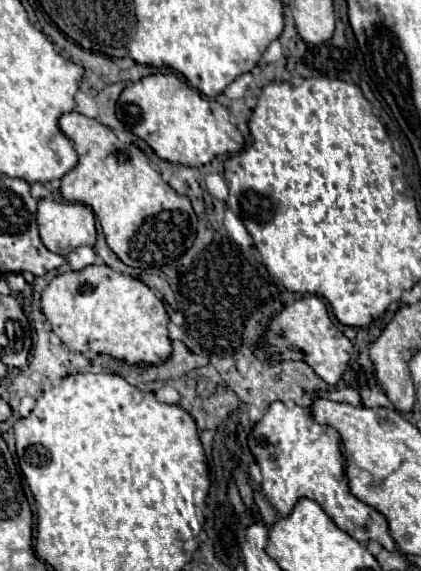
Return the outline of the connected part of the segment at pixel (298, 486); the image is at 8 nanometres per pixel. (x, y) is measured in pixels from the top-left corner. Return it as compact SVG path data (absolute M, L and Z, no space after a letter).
M283 401L271 403L261 421L257 421L249 433L249 449L263 475L263 493L283 517L291 513L301 497L309 497L317 501L335 525L353 539L373 539L389 551L397 549L389 535L387 519L351 495L339 445L341 439L333 427L319 425L307 407Z

